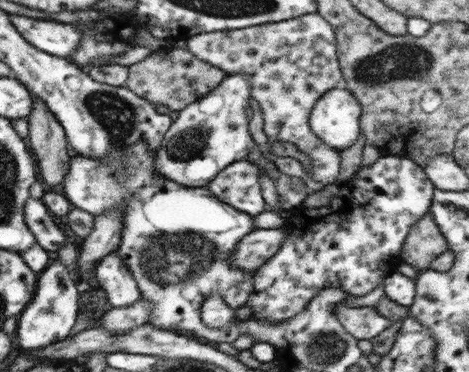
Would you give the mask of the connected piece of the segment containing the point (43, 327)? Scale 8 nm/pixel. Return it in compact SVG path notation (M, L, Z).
M58 259L37 276L37 287L28 307L18 315L16 346L34 351L68 337L80 312L79 297L82 285L77 283L75 276L69 272Z

